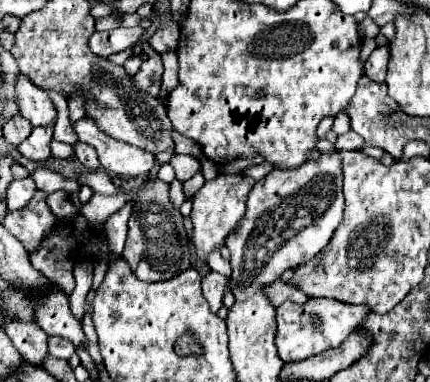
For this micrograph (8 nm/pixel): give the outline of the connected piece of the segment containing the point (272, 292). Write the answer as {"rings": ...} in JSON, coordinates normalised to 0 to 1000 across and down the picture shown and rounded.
{"rings":[[[647,733],[647,738],[637,738],[633,749],[623,749],[619,754],[619,775],[628,780],[628,791],[647,806],[656,791],[665,791],[665,785],[679,785],[679,791],[693,791],[693,796],[707,796],[712,785],[716,785],[716,775],[707,770],[707,764],[698,764],[688,749],[679,749],[674,738],[665,743],[665,738],[656,738],[656,733]]]}

